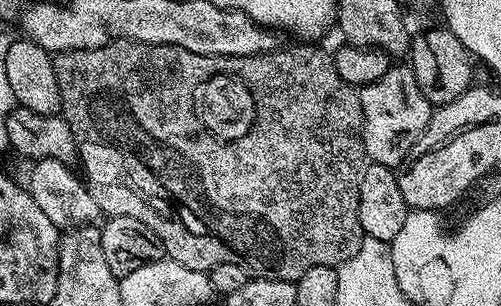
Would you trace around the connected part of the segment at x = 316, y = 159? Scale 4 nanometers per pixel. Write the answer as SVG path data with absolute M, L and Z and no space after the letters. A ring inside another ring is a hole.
M116 39L94 49L59 52L54 58L54 77L58 77L60 94L59 114L64 116L76 142L78 163L84 166L82 178L90 197L94 197L105 216L134 217L134 221L142 221L142 225L154 229L158 241L164 246L165 256L178 261L178 265L186 265L186 269L206 273L214 269L214 265L231 261L245 267L249 276L261 275L295 283L306 269L314 269L314 265L337 268L354 257L366 237L358 221L360 175L366 166L362 101L359 90L338 77L332 55L316 46L320 45L312 41L296 41L293 47L281 46L261 55L236 57L203 55L174 45Z

